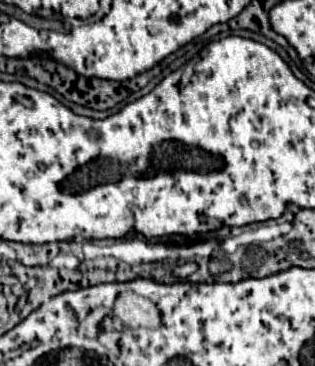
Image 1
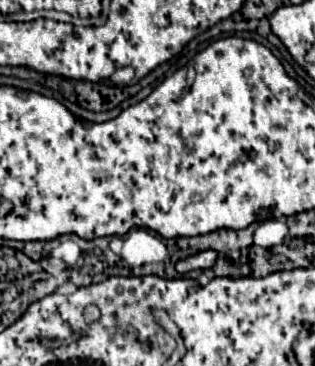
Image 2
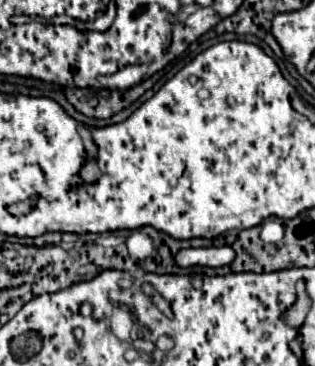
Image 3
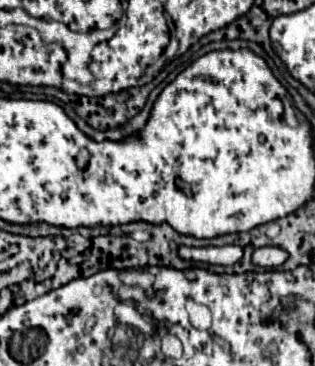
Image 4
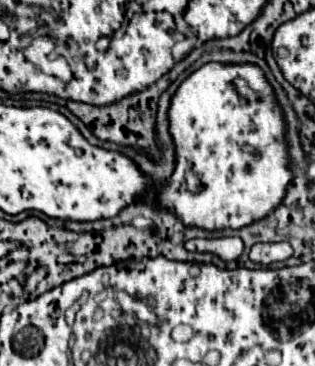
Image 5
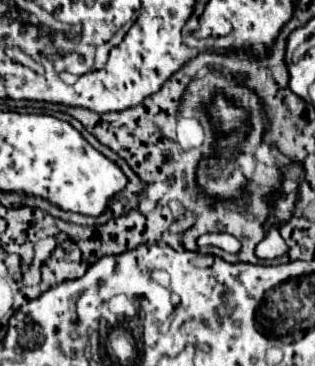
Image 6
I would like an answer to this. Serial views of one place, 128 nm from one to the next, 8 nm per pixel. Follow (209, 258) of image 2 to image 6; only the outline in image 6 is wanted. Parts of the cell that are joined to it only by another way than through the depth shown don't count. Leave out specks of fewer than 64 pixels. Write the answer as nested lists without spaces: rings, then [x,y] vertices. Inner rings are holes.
[[[225,232],[207,233],[200,236],[198,238],[198,246],[215,246],[224,250],[224,252],[230,252],[230,254],[236,254],[242,248],[238,238],[234,238],[234,236],[230,236],[230,234]]]

